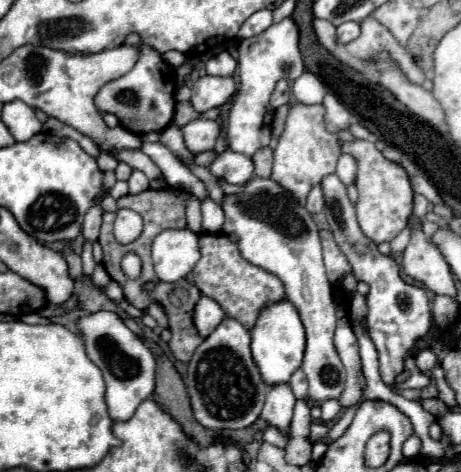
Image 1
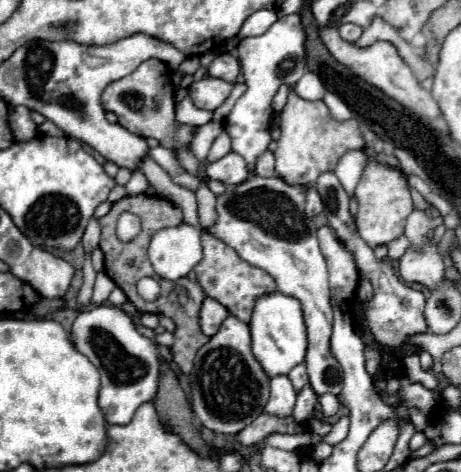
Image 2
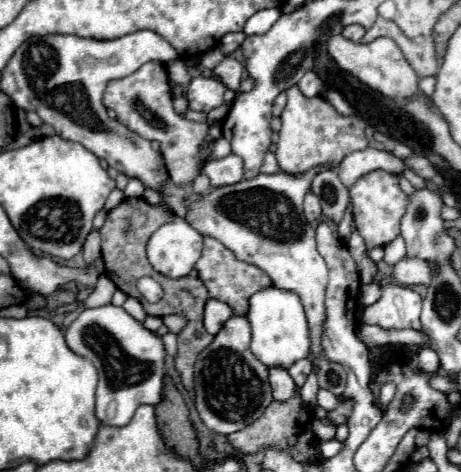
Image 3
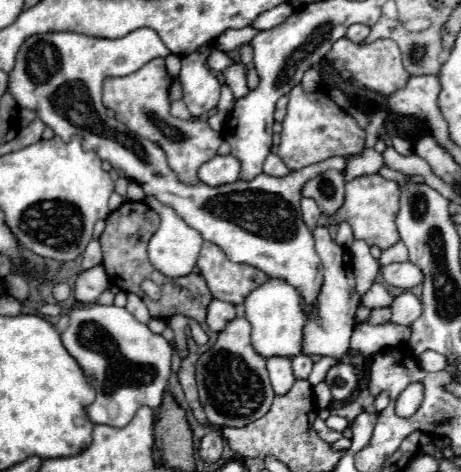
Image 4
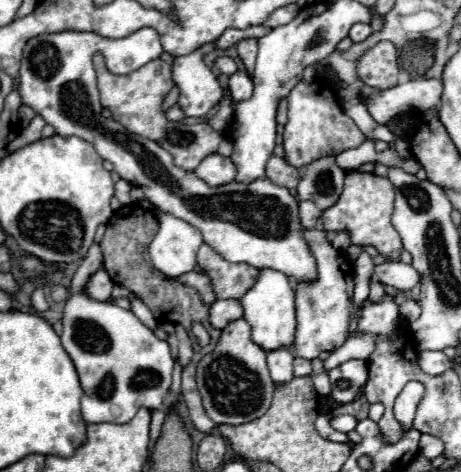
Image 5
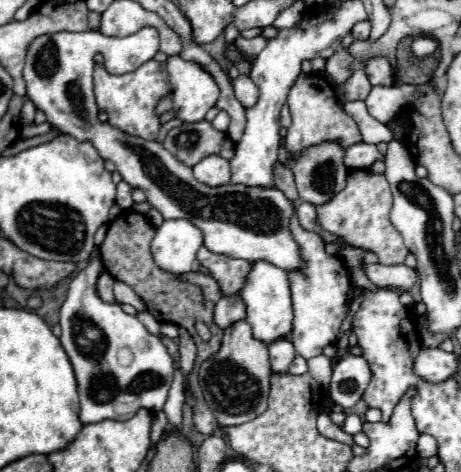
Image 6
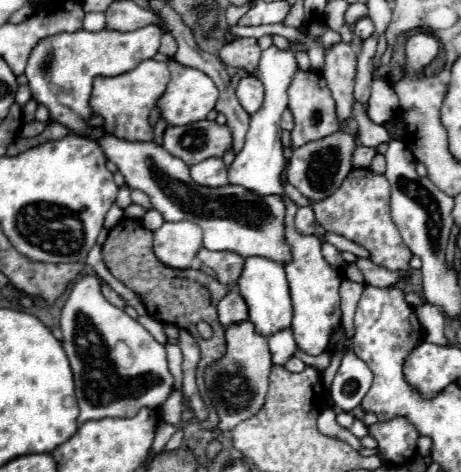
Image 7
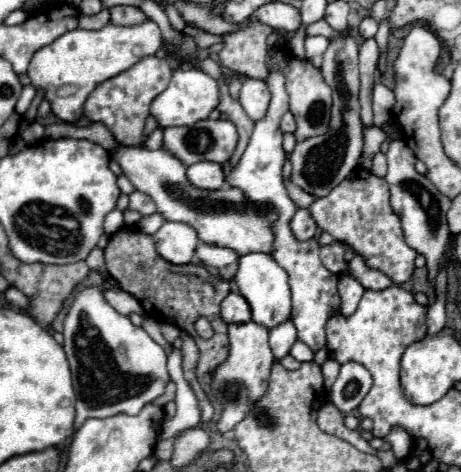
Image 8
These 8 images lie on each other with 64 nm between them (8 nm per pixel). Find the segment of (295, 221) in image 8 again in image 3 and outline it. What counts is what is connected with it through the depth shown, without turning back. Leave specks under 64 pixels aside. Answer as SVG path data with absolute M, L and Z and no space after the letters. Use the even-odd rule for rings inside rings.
M308 192L306 200L304 200L304 216L306 216L306 220L314 222L314 220L320 218L320 214L322 214L322 208L320 208L318 196L312 194L312 192Z

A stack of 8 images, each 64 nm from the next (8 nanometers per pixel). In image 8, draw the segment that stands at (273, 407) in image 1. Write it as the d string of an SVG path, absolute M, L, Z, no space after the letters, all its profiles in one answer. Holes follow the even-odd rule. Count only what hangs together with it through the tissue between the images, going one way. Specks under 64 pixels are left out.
M292 320L270 330L270 348L276 360L282 360L286 354L290 354L290 348L294 342L296 342L296 328Z

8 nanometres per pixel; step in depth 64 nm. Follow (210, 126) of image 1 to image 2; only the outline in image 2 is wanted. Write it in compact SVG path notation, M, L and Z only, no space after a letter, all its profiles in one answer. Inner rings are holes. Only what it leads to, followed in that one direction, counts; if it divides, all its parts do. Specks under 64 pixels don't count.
M206 122L206 124L202 124L202 126L196 126L196 132L194 132L194 138L192 138L192 142L190 142L190 150L192 150L192 154L200 160L200 164L202 164L202 170L200 170L200 178L202 176L206 176L206 170L204 170L204 166L206 166L206 156L208 156L208 150L210 150L210 146L212 146L212 142L216 140L216 136L222 132L222 124L218 124L218 122Z

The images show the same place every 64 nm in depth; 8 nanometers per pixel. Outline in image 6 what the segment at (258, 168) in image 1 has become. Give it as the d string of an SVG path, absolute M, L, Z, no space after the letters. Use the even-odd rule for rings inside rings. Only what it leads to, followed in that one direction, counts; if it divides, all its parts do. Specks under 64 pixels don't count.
M278 162L274 167L274 186L280 188L290 200L298 200L296 184L294 184L294 174L288 166Z

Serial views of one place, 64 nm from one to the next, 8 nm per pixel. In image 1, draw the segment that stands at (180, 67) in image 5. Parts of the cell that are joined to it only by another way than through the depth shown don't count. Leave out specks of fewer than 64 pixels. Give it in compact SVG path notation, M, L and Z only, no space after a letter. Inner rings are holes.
M202 76L192 84L192 106L196 112L222 106L236 92L232 76Z

